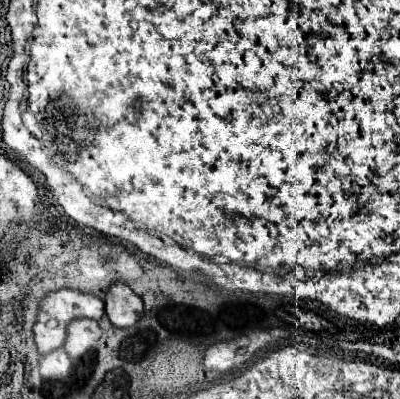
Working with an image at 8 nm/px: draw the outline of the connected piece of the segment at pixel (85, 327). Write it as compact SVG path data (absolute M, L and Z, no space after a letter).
M75 319L67 327L67 341L65 341L65 351L67 355L77 361L81 359L87 351L91 351L101 337L99 323L93 319Z

